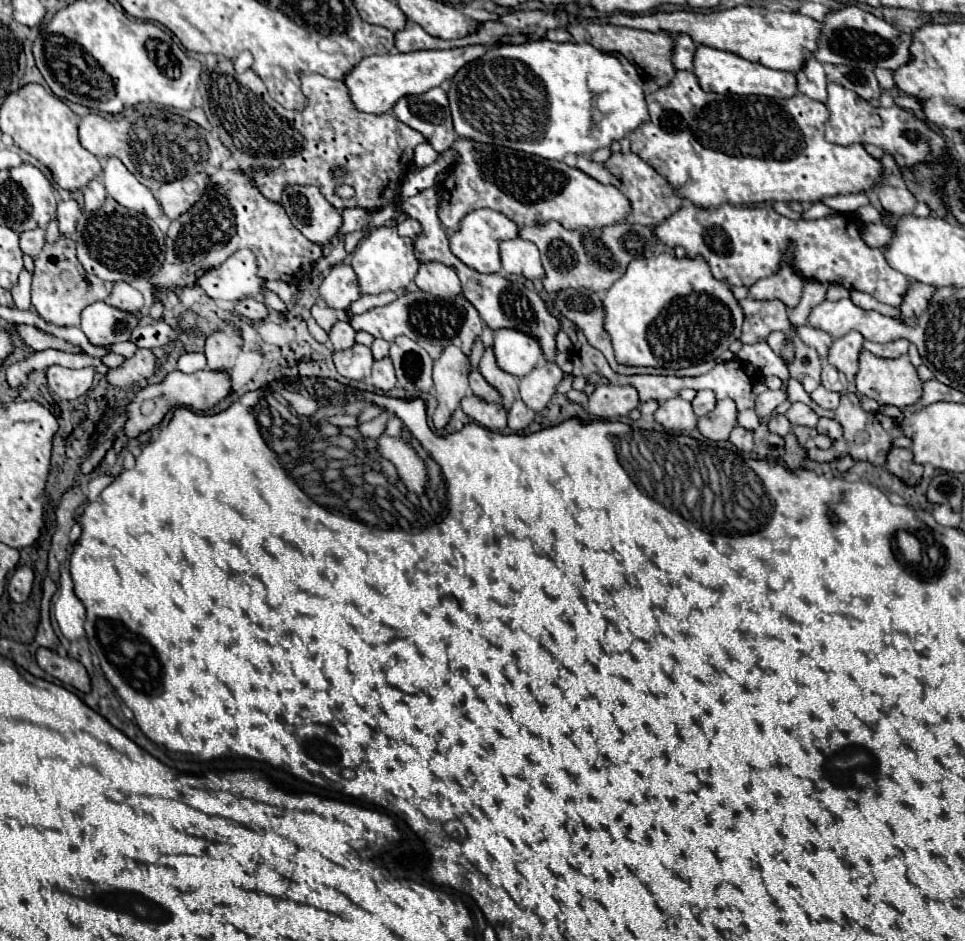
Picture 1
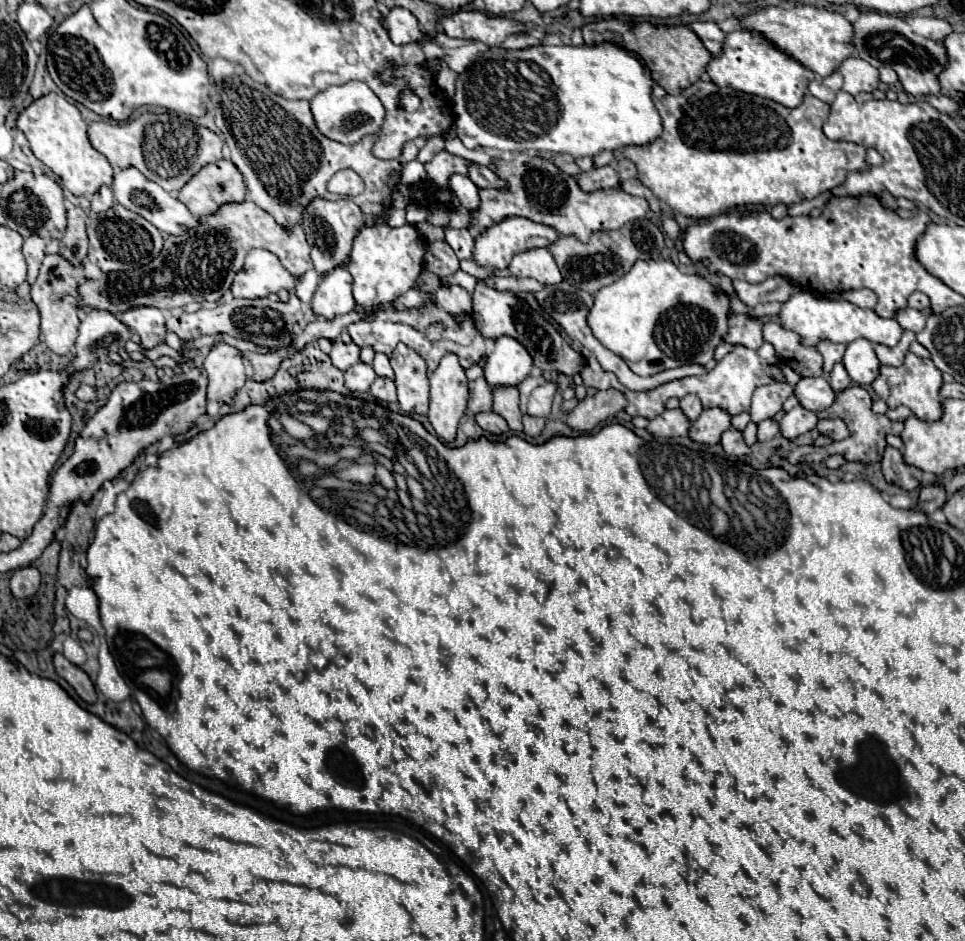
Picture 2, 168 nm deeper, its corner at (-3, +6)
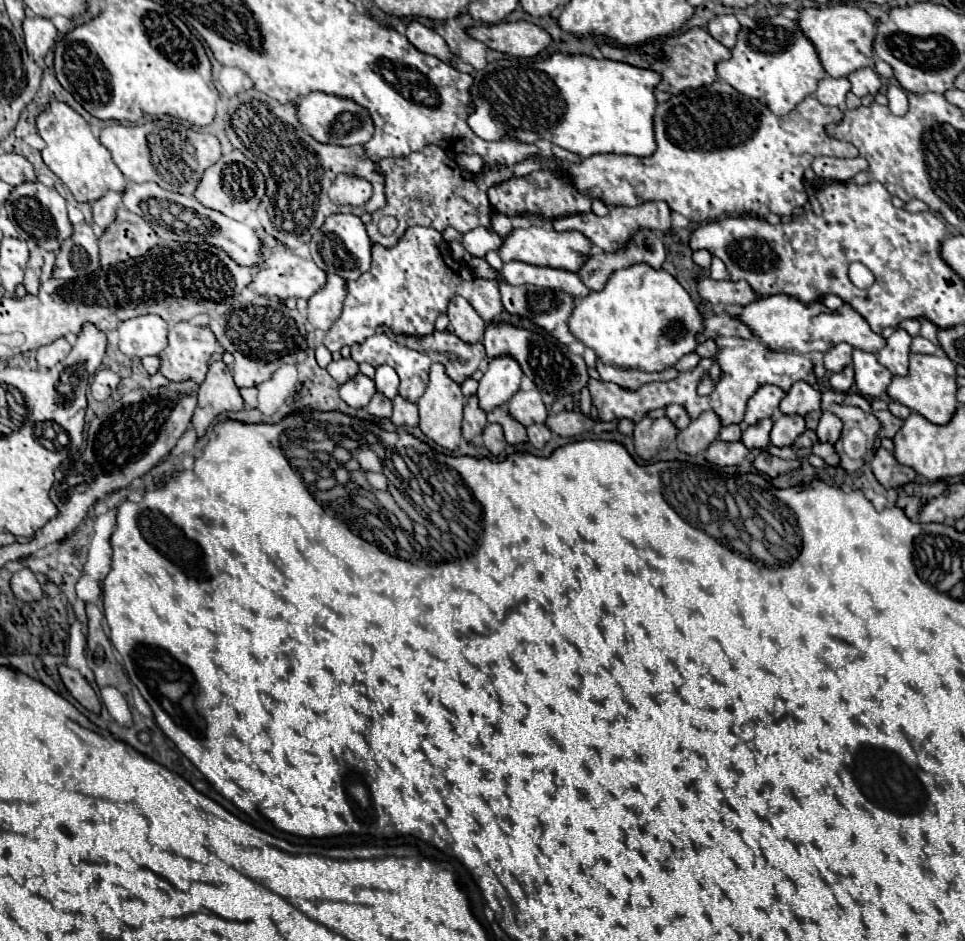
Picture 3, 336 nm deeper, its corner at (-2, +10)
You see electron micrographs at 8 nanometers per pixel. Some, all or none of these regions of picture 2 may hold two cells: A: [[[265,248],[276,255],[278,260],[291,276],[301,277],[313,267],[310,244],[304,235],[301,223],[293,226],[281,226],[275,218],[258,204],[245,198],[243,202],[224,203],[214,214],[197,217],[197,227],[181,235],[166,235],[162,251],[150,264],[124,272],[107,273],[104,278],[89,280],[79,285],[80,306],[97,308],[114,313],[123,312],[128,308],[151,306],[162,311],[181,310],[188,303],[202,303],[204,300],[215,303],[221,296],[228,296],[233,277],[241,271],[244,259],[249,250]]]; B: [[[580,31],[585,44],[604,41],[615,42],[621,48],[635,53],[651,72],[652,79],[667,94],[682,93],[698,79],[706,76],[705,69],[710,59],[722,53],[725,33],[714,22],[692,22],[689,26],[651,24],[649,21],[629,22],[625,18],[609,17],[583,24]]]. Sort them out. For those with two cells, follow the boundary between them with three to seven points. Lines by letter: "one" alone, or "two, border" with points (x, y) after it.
A: one
B: two, border (689, 26), (689, 29), (712, 56)

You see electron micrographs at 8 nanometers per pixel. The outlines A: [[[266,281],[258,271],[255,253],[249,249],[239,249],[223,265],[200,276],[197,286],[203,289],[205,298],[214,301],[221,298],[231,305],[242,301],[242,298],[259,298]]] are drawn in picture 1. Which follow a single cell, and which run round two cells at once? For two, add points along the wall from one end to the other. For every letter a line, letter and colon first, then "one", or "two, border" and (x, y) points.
A: one

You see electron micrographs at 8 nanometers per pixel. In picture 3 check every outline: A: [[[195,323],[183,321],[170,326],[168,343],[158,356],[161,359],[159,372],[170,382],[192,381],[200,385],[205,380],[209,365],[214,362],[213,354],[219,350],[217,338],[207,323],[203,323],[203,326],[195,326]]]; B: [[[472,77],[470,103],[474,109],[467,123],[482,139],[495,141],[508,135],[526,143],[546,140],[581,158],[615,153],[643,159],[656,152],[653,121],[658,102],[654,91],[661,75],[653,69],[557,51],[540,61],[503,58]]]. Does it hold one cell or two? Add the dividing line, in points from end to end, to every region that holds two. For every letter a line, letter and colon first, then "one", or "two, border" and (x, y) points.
A: one
B: one

